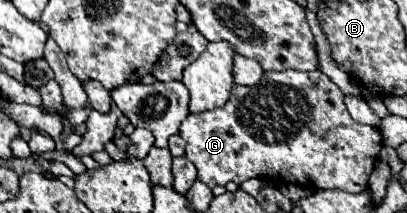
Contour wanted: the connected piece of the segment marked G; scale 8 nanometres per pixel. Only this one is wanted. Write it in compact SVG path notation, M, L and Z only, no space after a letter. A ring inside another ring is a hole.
M320 70L264 72L256 86L234 86L230 100L224 106L200 114L190 114L182 122L180 136L186 142L186 158L192 160L198 170L198 180L210 188L216 184L242 184L250 178L272 180L278 176L284 182L322 190L362 192L374 170L374 160L378 160L382 148L380 130L354 122L344 106L340 88Z

